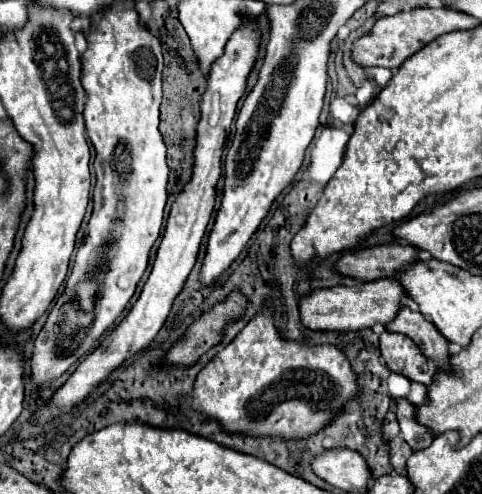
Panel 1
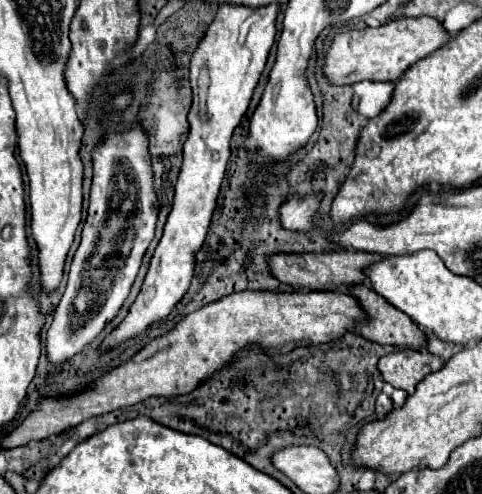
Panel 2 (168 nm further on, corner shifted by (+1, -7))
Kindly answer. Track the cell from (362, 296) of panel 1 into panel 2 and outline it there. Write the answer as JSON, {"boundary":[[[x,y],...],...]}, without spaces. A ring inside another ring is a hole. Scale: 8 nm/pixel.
{"boundary":[[[243,290],[243,292],[229,294],[229,296],[225,296],[217,302],[207,304],[207,306],[199,308],[197,312],[191,312],[189,316],[185,316],[171,332],[151,340],[131,360],[123,362],[121,366],[117,366],[115,370],[111,370],[109,374],[105,374],[103,378],[93,382],[81,394],[71,396],[71,398],[45,398],[45,400],[41,400],[37,404],[37,408],[25,418],[25,422],[1,440],[1,446],[15,448],[15,446],[29,444],[31,440],[45,440],[49,436],[57,436],[63,430],[81,424],[83,420],[89,420],[93,416],[99,416],[99,414],[123,408],[123,406],[137,404],[137,402],[141,402],[149,396],[187,394],[193,388],[197,388],[205,378],[209,378],[215,370],[229,364],[233,354],[237,350],[241,350],[243,346],[251,344],[251,342],[259,342],[265,350],[269,350],[269,354],[285,354],[285,352],[293,350],[297,346],[325,344],[325,342],[341,338],[345,332],[355,332],[355,326],[361,324],[363,318],[367,318],[367,316],[363,314],[363,308],[361,308],[359,300],[355,296],[351,296],[349,292],[303,292],[303,290],[297,290],[293,294],[289,294],[289,292],[277,294],[277,292]]]}

